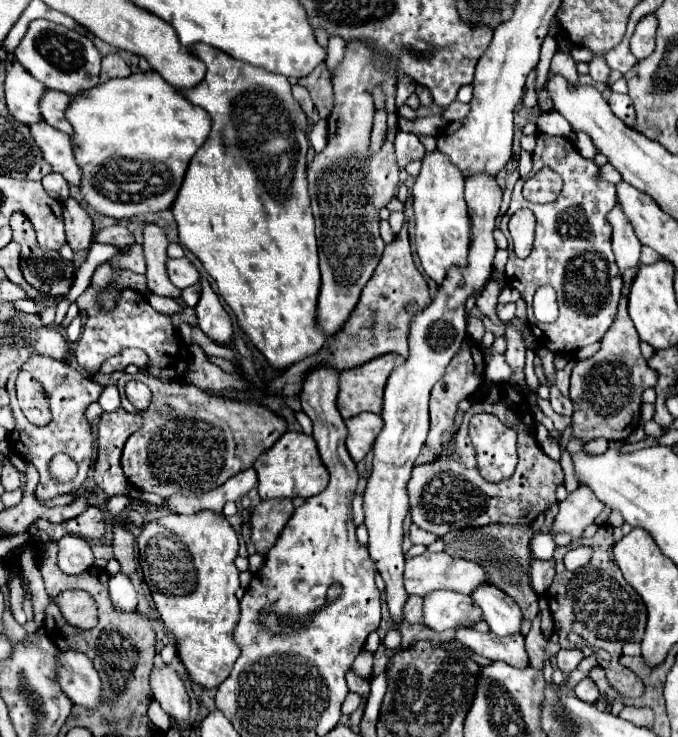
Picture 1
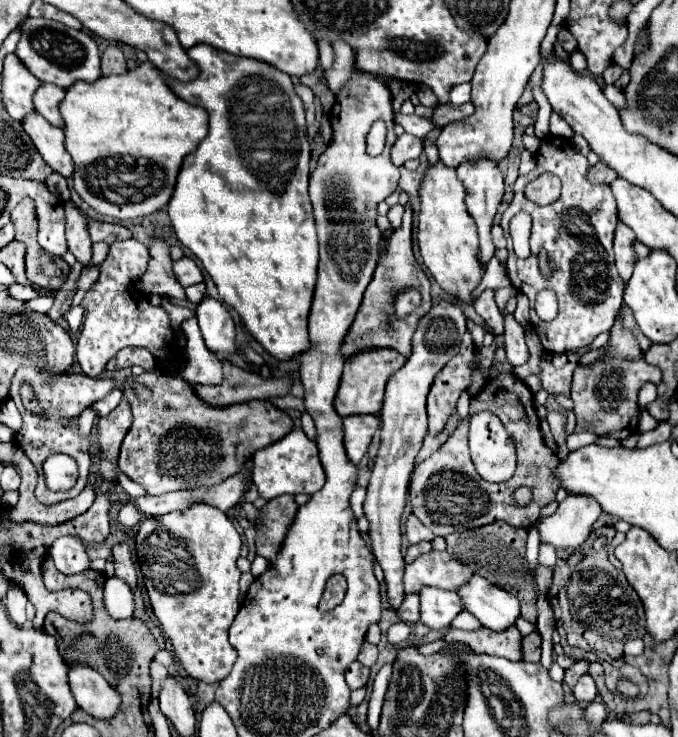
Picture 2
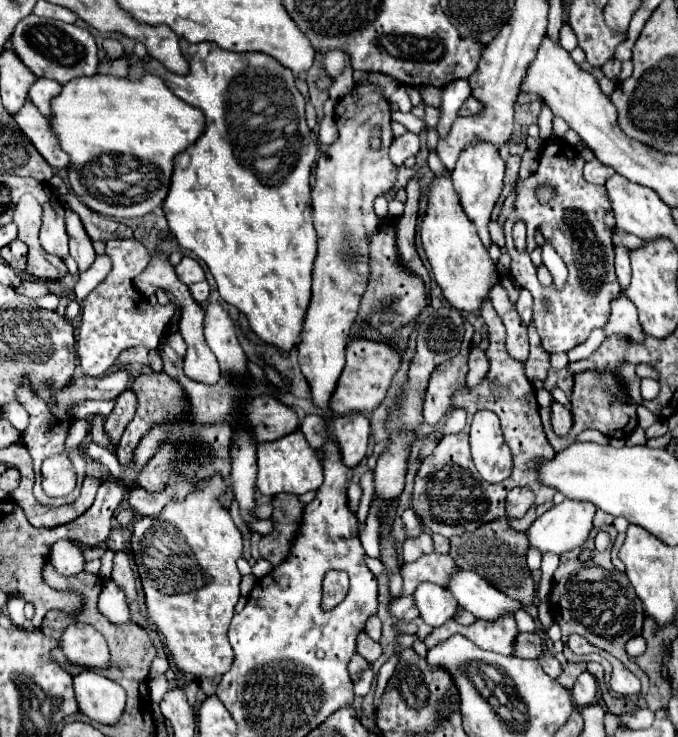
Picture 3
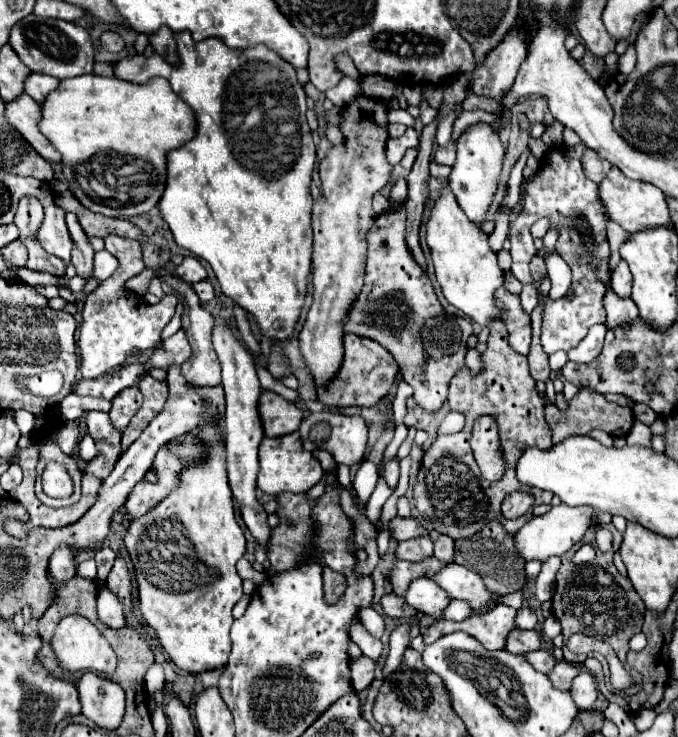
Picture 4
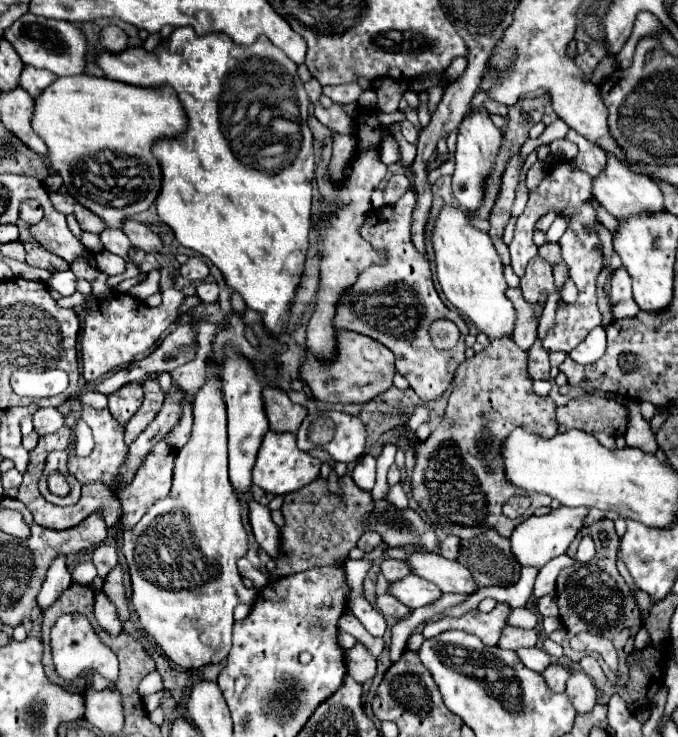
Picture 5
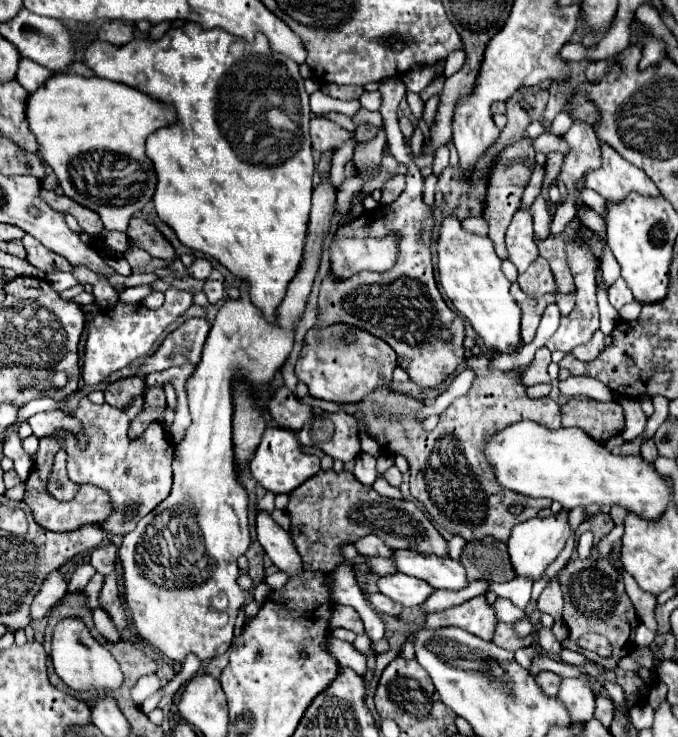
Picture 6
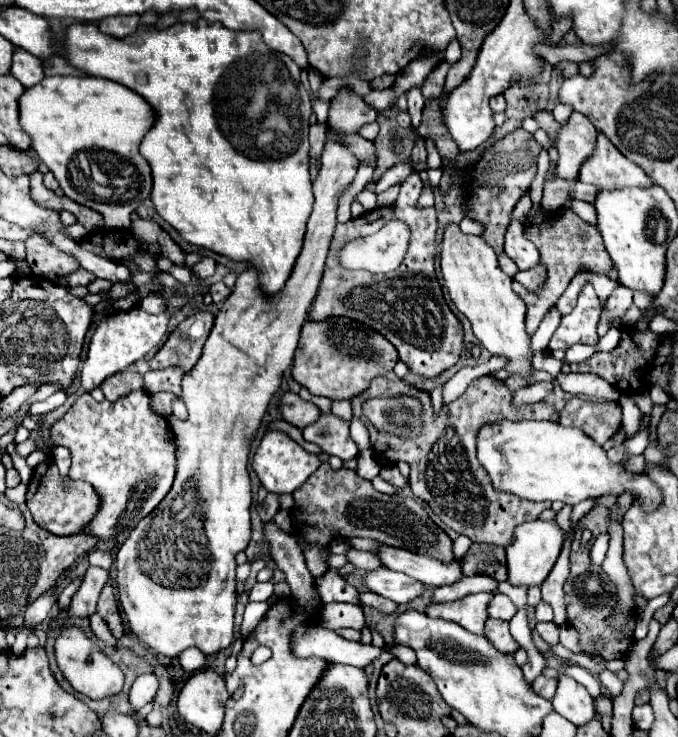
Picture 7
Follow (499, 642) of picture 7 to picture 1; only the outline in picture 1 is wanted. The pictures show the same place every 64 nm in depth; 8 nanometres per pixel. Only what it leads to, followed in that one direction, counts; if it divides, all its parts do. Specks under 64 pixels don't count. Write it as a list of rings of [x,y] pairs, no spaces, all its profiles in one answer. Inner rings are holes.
[[[539,612],[536,618],[532,620],[530,632],[526,634],[526,652],[528,652],[528,658],[530,658],[530,666],[542,670],[544,662],[550,660],[556,654],[558,648],[554,644],[550,644],[550,642],[544,640],[542,630],[540,629],[540,617],[541,614]]]

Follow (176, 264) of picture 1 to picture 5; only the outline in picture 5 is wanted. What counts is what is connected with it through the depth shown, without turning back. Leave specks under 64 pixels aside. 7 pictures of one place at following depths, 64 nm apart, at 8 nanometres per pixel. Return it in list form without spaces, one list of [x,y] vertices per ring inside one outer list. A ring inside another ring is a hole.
[[[188,258],[188,262],[180,266],[180,274],[190,282],[202,282],[208,276],[208,266],[200,258]]]

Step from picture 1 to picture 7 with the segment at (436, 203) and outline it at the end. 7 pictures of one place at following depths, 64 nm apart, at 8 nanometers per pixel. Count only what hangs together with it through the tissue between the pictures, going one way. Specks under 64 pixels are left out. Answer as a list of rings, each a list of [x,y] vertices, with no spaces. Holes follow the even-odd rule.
[[[448,224],[442,238],[440,270],[454,306],[470,320],[472,330],[482,346],[492,354],[506,356],[510,360],[506,366],[510,374],[524,378],[530,376],[534,368],[530,364],[530,338],[524,328],[526,308],[520,296],[512,292],[512,278],[500,270],[496,252],[480,236],[468,236],[458,224]]]

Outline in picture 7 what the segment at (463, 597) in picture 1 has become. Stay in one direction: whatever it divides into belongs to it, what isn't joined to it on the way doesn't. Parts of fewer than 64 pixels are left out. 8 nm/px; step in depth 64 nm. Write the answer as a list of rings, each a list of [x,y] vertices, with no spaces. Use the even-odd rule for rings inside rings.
[[[378,568],[376,572],[370,572],[364,582],[372,592],[396,604],[410,604],[426,588],[420,580],[406,576],[402,572],[392,572],[390,568]]]

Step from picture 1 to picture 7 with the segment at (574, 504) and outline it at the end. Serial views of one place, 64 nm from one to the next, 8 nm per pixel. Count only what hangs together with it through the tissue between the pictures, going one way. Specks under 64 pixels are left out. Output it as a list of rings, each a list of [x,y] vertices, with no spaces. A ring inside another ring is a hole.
[[[532,520],[516,526],[512,542],[506,546],[508,556],[508,582],[514,586],[540,586],[556,564],[566,532],[554,520]]]

